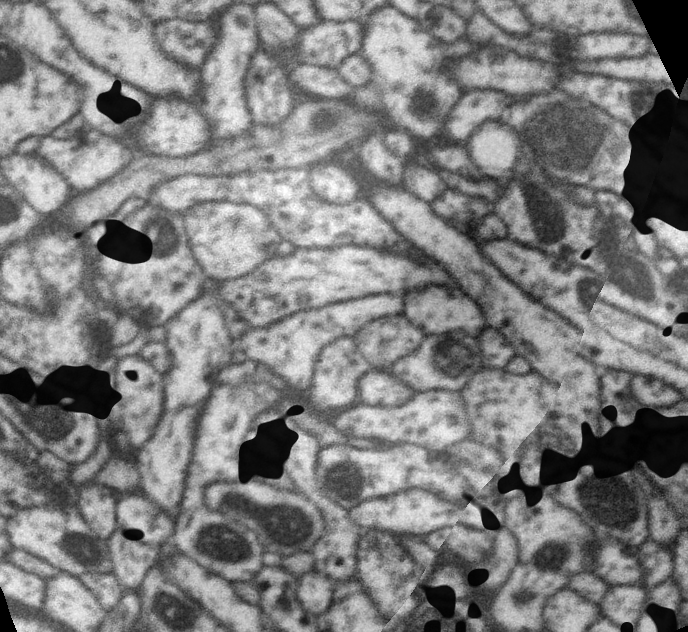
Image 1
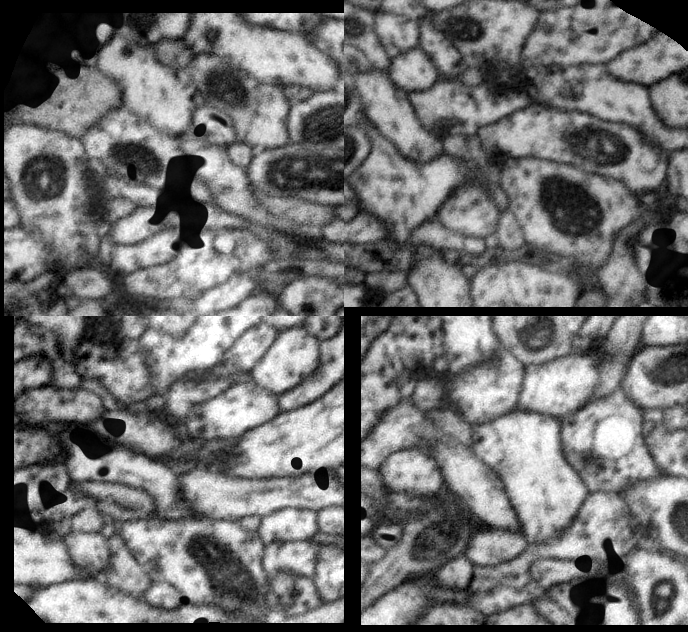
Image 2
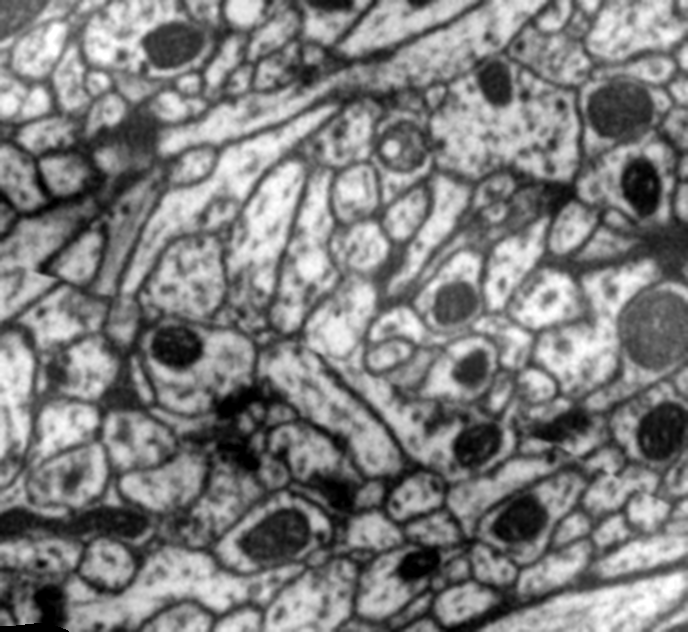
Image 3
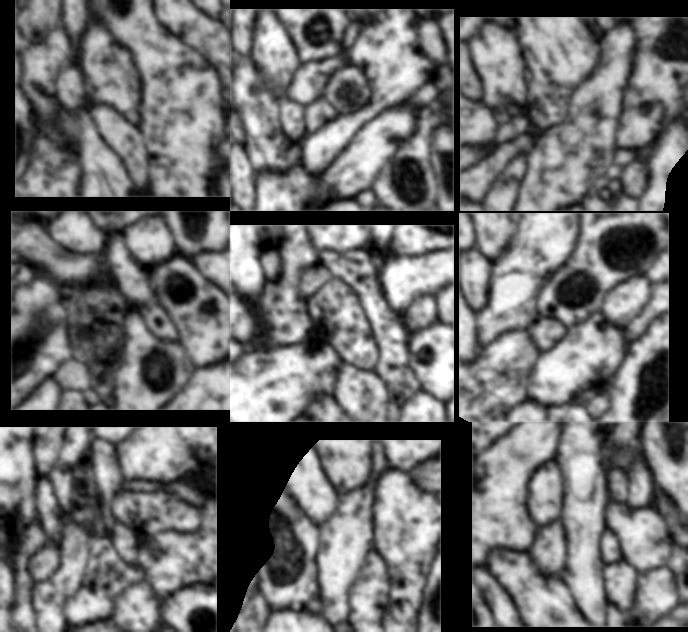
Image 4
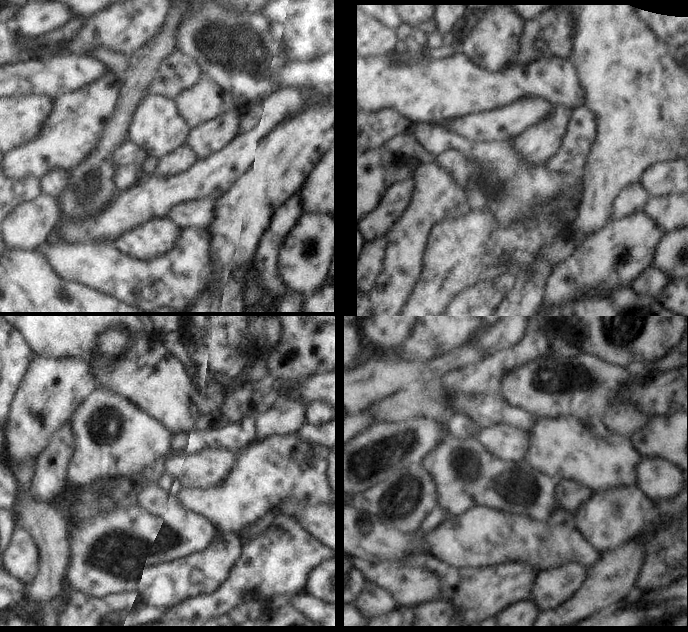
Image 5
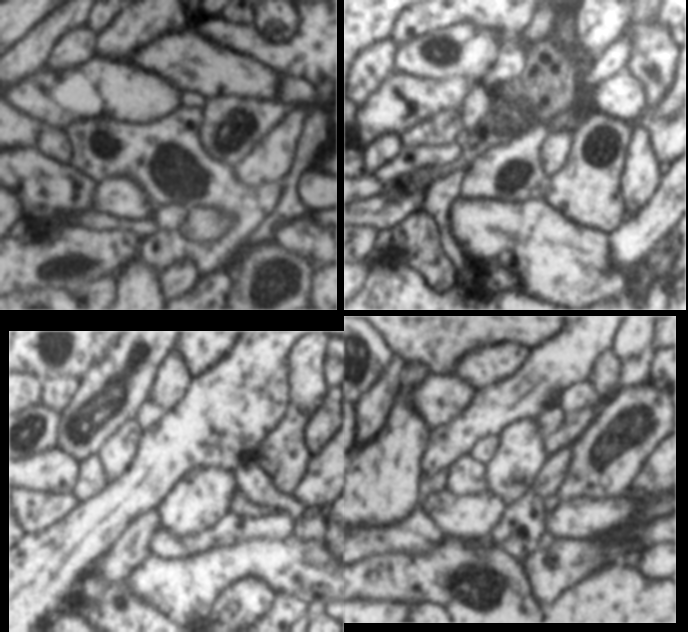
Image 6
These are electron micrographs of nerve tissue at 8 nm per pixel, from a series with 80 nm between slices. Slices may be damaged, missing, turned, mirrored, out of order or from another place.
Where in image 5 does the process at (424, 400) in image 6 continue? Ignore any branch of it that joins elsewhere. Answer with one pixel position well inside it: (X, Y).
(199, 213)

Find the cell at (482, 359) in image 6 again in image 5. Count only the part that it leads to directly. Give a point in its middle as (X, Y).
(155, 237)

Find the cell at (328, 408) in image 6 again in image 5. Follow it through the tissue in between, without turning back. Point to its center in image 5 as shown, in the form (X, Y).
(375, 224)

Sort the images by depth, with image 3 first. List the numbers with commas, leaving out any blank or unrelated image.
3, 1, 2, 5, 4, 6

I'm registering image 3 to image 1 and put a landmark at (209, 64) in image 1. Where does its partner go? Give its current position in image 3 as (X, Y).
(28, 215)

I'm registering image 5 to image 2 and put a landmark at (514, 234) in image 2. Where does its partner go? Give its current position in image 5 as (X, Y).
(152, 502)

